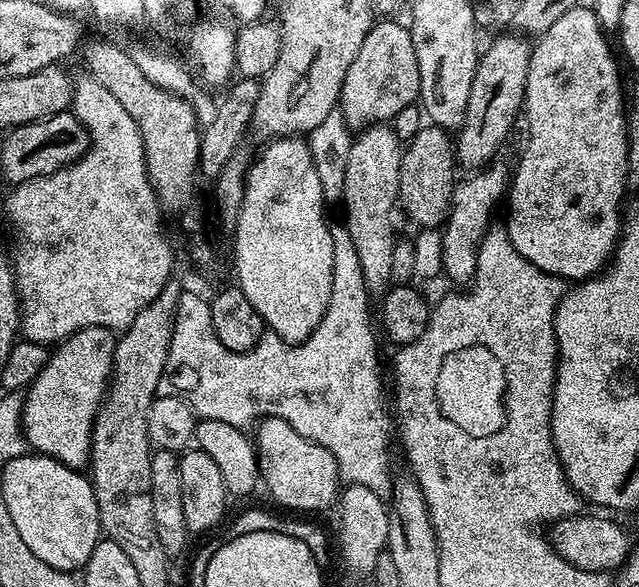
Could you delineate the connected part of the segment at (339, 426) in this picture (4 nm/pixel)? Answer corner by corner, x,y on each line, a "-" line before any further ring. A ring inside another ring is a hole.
334,247
332,250
332,295
324,304
324,316
322,321
310,332
308,338
299,341
285,341
278,338
274,333
265,334
257,347
250,351
231,351
218,341
218,337
212,328
210,321
210,303
205,296
195,295
189,291
184,291
178,301
176,310
176,320
172,326
172,340
168,350
168,360
164,375
160,379
160,386
169,395
178,395
190,404
193,411
200,419
213,419
214,421
226,421
226,425
234,425
241,429
255,428
261,417
282,418
288,421
302,435
320,446
324,446
337,459
337,467
340,470
340,478
345,484
357,483
366,485
366,489
374,489
379,495
387,496
392,490
394,474
388,468
388,434
392,431
392,419
388,416
388,411
384,408
384,383
380,380
380,359
376,356
376,335
372,332
372,327
368,324
368,302
370,296
368,286
362,277
362,265
352,267
352,250
354,247

